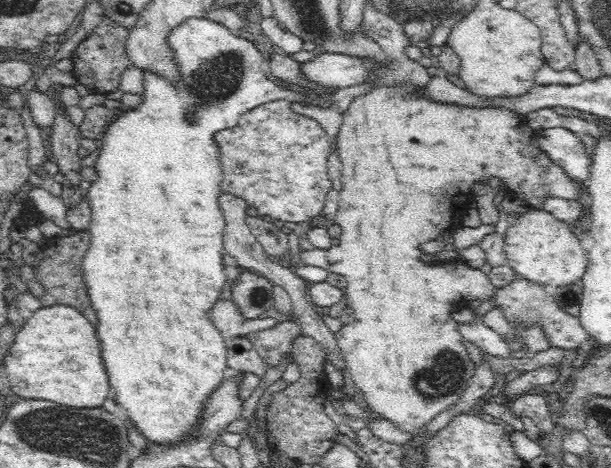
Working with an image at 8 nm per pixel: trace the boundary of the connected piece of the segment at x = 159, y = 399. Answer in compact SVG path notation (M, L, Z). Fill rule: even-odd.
M202 17L188 18L180 26L173 28L167 39L175 52L181 80L176 82L176 87L172 87L167 82L163 82L161 78L157 78L157 76L147 75L144 92L140 95L142 98L141 103L134 108L124 109L123 114L118 114L118 117L104 131L104 144L102 144L100 156L98 156L94 166L98 173L98 180L92 183L90 190L86 192L86 198L89 200L89 208L91 209L91 220L86 229L90 235L90 244L84 258L82 258L84 283L87 294L92 300L91 305L96 311L96 320L100 322L96 334L98 334L98 340L100 340L102 362L106 366L104 371L108 372L108 382L110 382L114 394L116 394L114 400L118 400L116 404L120 404L122 408L128 410L128 418L138 428L138 433L144 434L144 438L148 441L156 442L154 446L177 446L179 442L193 439L197 434L200 434L199 420L203 415L208 397L220 386L220 382L224 380L230 369L227 365L227 344L224 337L208 318L208 310L220 298L228 280L223 271L222 261L224 254L222 250L222 232L224 232L225 221L220 206L218 206L218 194L220 194L221 183L223 182L223 168L218 162L219 150L217 146L214 146L212 134L222 130L222 128L236 126L240 114L244 114L246 110L266 102L272 102L273 100L287 100L291 103L299 102L302 104L313 102L307 94L287 90L286 87L280 87L270 81L267 74L262 71L262 62L265 60L262 57L263 54L256 49L254 43L246 40L245 37L233 35L230 33L229 28L218 24L216 21Z

